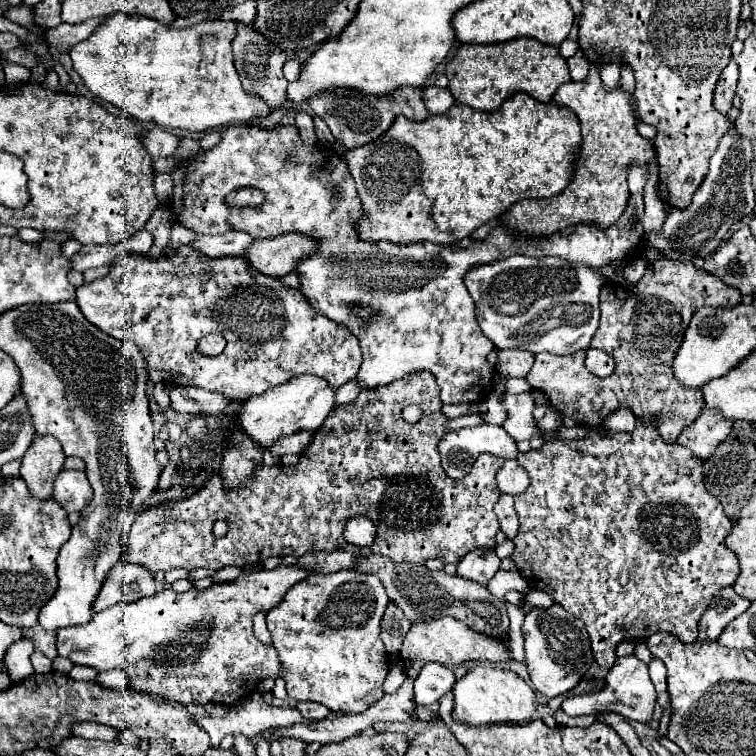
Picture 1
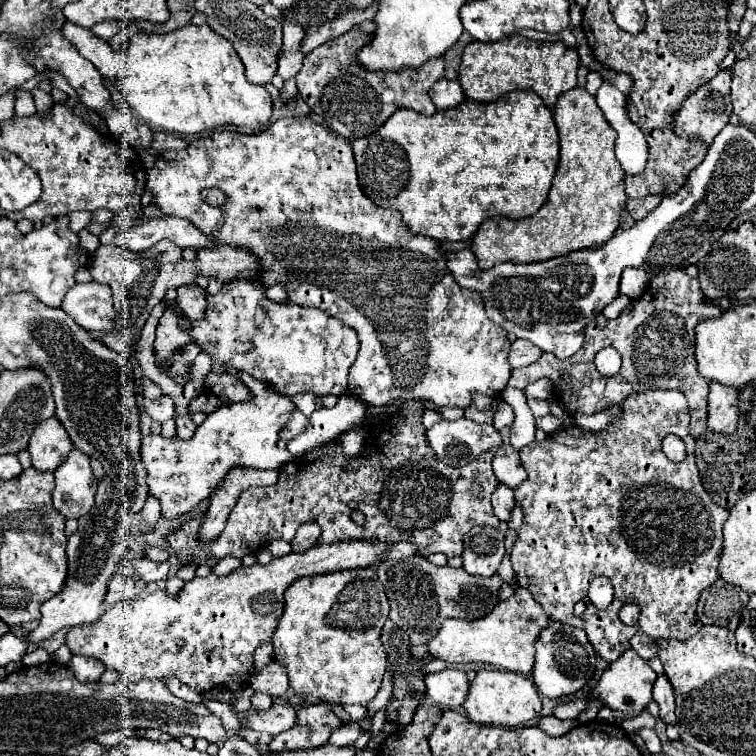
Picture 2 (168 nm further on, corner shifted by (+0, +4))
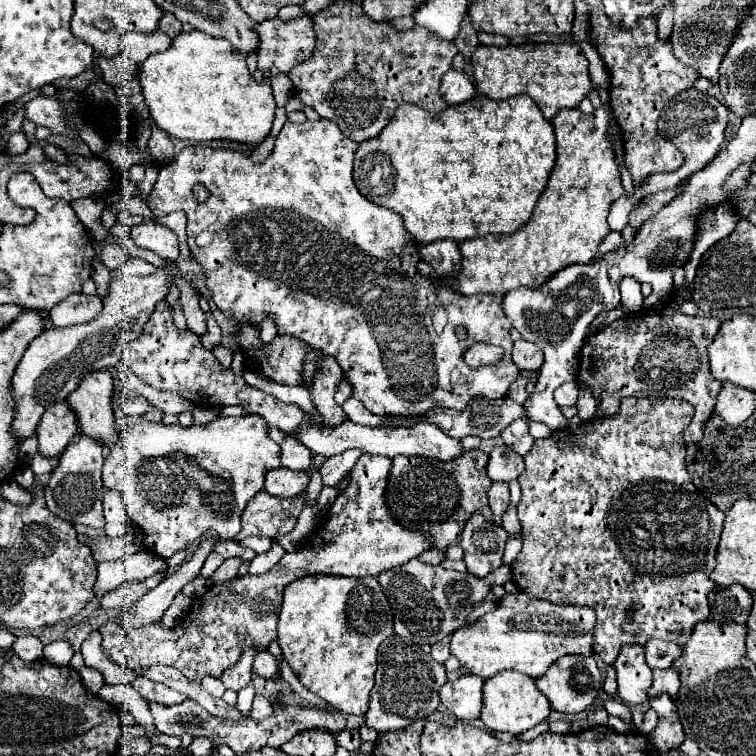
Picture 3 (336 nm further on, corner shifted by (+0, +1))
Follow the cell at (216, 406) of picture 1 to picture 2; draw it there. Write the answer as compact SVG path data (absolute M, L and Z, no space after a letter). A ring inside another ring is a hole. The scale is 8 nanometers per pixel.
M162 396L158 400L144 400L142 408L148 412L152 420L158 420L158 422L166 422L174 418L174 402L170 396Z

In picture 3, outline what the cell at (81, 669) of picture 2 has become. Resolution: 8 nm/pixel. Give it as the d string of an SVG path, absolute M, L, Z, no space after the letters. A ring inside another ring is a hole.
M82 667L78 669L78 675L82 679L82 683L92 691L92 693L98 693L102 687L104 687L104 677L102 673L98 673L94 667Z

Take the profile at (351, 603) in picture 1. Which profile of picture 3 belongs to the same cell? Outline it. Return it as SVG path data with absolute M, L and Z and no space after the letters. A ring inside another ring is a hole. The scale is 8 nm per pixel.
M308 575L292 581L284 589L284 603L278 621L278 645L286 663L300 683L312 693L326 699L334 709L350 715L364 715L370 691L374 687L378 645L392 635L392 611L376 577L336 577Z

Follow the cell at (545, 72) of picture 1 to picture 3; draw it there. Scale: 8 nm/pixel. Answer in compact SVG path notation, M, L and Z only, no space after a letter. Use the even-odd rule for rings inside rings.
M526 43L526 45L508 45L508 47L490 47L478 45L472 53L472 75L476 81L476 91L484 93L490 99L506 99L510 95L530 95L542 109L546 119L552 119L564 107L578 107L582 97L594 89L588 75L588 59L582 55L576 43Z

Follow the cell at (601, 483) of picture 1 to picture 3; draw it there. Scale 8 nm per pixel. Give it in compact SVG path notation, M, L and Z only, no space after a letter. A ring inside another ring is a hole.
M626 397L620 403L618 413L612 417L594 417L578 427L566 427L552 431L546 439L536 439L530 453L524 457L526 469L522 473L520 487L522 499L518 505L518 519L522 523L522 551L512 563L512 579L520 591L534 599L550 601L554 605L576 605L576 607L592 607L596 611L594 625L594 653L606 663L612 665L626 643L644 645L648 639L664 639L676 645L684 645L694 627L708 619L708 593L714 589L714 581L710 581L710 573L716 567L716 549L718 539L724 525L724 511L714 507L702 493L694 487L688 471L686 471L686 441L684 429L690 425L694 417L694 407L688 401L676 397ZM632 609L632 621L624 619L624 613Z

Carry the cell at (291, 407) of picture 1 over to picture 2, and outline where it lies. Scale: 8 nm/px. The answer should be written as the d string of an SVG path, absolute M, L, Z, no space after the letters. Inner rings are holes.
M238 372L244 384L254 384L254 398L248 402L226 402L216 412L208 414L204 424L200 424L190 440L164 438L160 434L150 434L142 438L140 454L146 466L148 494L160 500L160 516L166 520L176 520L190 512L204 498L210 498L224 482L226 474L236 468L260 468L274 470L282 464L294 460L287 450L278 447L280 428L290 418L294 404L288 396L268 390L256 378Z

